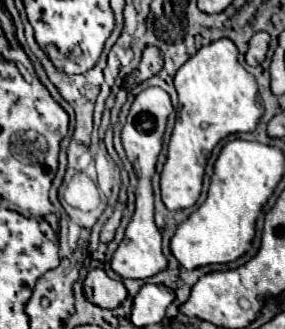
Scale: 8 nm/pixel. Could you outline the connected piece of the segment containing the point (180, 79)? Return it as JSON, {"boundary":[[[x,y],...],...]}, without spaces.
{"boundary":[[[229,39],[201,47],[175,75],[179,95],[177,121],[169,141],[167,161],[161,173],[161,197],[169,211],[197,203],[203,189],[203,175],[213,147],[233,133],[255,131],[263,107],[259,103],[257,81],[237,61],[237,47]]]}

